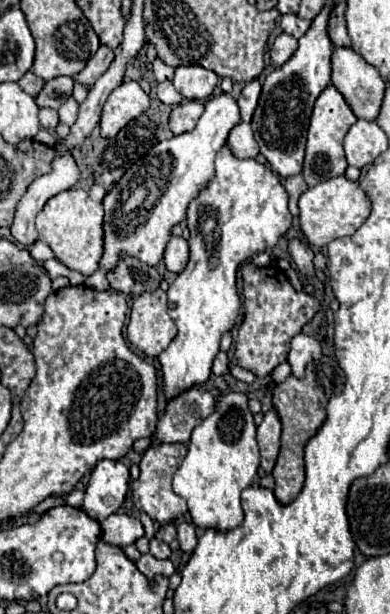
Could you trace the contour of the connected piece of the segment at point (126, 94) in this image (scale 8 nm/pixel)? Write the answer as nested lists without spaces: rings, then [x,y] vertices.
[[[126,81],[116,87],[102,109],[100,129],[102,137],[116,137],[116,133],[132,119],[148,109],[148,95],[136,81]]]

